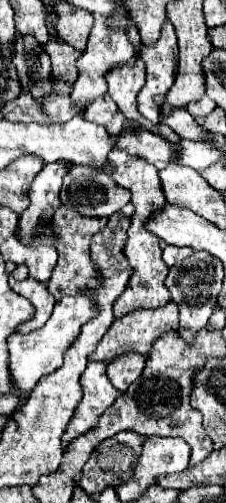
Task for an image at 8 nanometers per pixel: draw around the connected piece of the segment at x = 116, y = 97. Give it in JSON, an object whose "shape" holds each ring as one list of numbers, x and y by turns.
{"shape":[[133,57,131,61,119,65,119,67,113,67,107,71,105,75,105,81,109,85,109,95,113,97,113,101,117,103,117,107,123,111,123,115,135,123,139,123,141,127,149,129,149,131,155,131,157,135,177,143,181,137,171,131,167,125,159,123,159,125,151,125,139,111,137,111,137,93,139,89,145,85,145,63,139,57]]}

